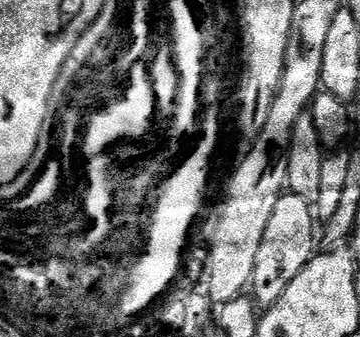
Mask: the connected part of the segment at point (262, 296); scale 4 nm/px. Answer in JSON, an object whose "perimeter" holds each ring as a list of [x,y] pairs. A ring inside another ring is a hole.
{"perimeter":[[[282,193],[275,201],[271,221],[263,229],[263,241],[259,241],[259,253],[255,253],[255,273],[251,273],[251,298],[258,308],[268,309],[287,293],[287,285],[299,277],[303,265],[315,257],[313,242],[318,242],[319,231],[313,228],[315,211],[310,200],[292,193]],[[253,291],[253,292],[252,292]]]}

